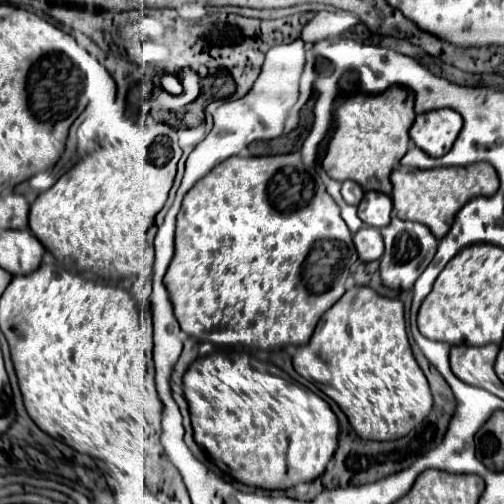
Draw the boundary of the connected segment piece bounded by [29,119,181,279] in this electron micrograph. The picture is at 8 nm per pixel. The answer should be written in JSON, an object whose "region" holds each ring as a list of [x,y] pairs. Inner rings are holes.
{"region":[[[149,119],[147,127],[153,127],[153,157],[149,157],[151,151],[143,151],[143,155],[131,153],[123,147],[99,147],[97,151],[83,157],[83,185],[93,187],[91,191],[71,191],[75,189],[75,167],[61,175],[61,179],[47,191],[43,191],[31,205],[29,211],[29,229],[39,237],[39,241],[53,253],[53,257],[63,263],[67,269],[73,271],[91,271],[95,275],[109,273],[111,277],[133,277],[141,275],[141,265],[145,263],[145,249],[147,249],[147,231],[155,221],[155,215],[161,211],[161,207],[167,201],[167,193],[173,185],[177,161],[181,157],[181,147],[177,145],[177,131],[171,125],[157,123],[155,119]],[[69,181],[69,185],[65,185]],[[61,187],[69,193],[63,193],[63,207],[61,207]],[[97,211],[95,219],[87,219],[87,213]]]}

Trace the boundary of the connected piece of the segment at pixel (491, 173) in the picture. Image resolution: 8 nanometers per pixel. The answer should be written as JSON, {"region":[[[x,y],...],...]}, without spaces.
{"region":[[[475,163],[469,167],[439,167],[439,169],[407,169],[397,167],[391,173],[395,215],[403,221],[417,221],[431,229],[437,239],[443,239],[451,229],[457,211],[477,195],[493,195],[499,189],[497,171],[489,163]]]}

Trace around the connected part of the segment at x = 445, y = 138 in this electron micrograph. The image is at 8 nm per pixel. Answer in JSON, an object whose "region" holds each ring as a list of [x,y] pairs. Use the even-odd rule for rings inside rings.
{"region":[[[435,109],[417,115],[409,135],[411,141],[431,157],[443,157],[459,137],[463,119],[453,109]]]}

